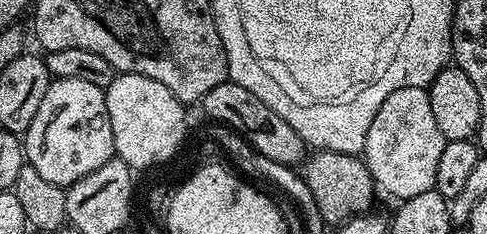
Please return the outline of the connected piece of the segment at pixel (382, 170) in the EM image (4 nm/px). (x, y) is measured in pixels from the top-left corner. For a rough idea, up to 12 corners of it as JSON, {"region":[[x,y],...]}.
{"region":[[427,88],[381,101],[361,158],[402,201],[434,188],[446,144]]}

